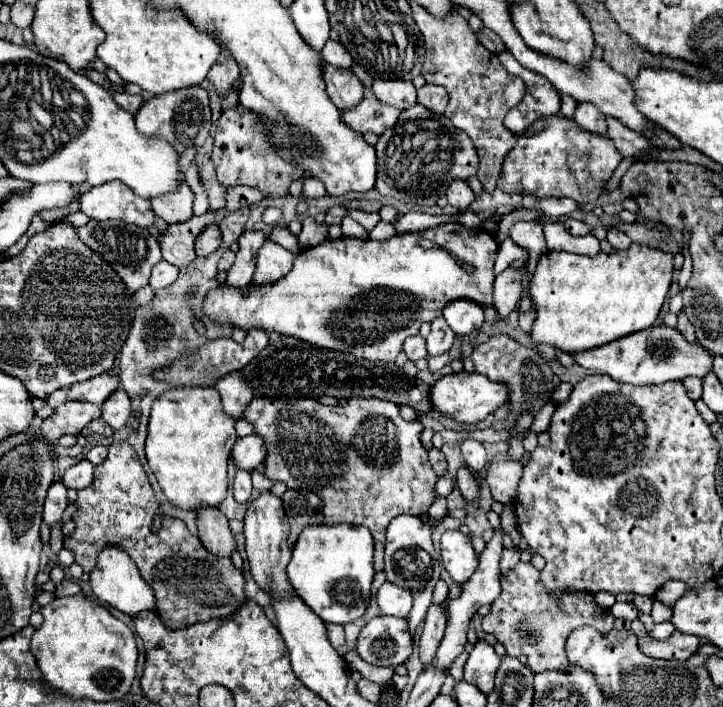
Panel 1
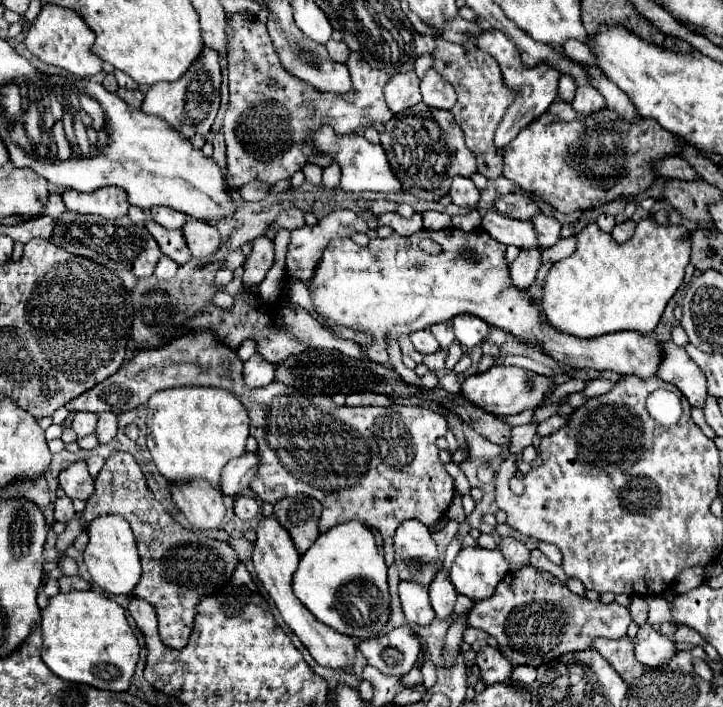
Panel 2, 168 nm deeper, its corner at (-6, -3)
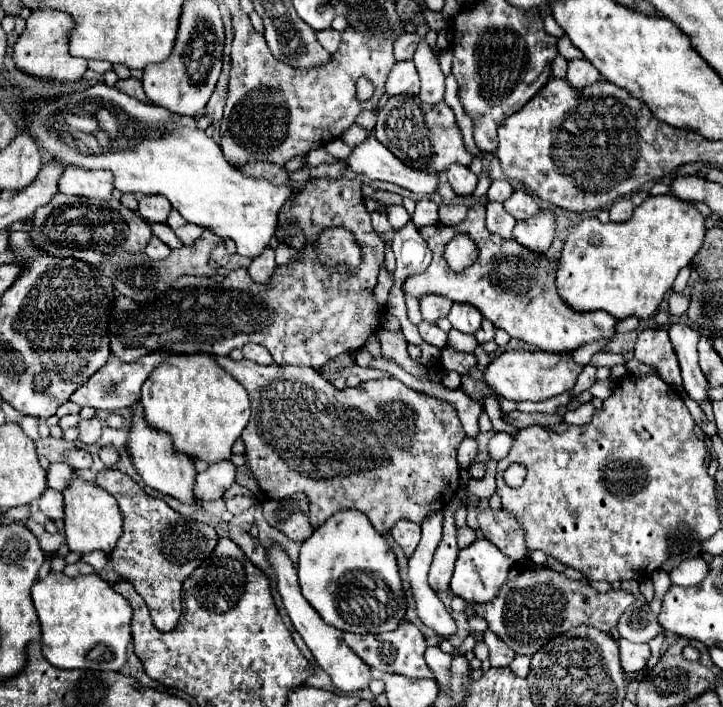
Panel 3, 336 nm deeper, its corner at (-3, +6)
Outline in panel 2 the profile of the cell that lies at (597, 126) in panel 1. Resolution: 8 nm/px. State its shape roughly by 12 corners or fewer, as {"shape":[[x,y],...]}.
{"shape":[[592,85],[576,89],[574,111],[592,113],[606,105]]}

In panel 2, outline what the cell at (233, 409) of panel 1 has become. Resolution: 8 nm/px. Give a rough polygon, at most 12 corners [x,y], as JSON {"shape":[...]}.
{"shape":[[252,355],[244,363],[248,387],[272,383],[276,367]]}

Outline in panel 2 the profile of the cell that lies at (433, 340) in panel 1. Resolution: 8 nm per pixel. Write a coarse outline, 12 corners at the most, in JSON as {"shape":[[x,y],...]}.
{"shape":[[436,323],[432,335],[448,349],[454,341],[452,323]]}

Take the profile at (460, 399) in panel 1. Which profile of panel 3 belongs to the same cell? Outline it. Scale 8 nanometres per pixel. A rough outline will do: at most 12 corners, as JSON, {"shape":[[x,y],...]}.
{"shape":[[509,350],[483,380],[505,400],[571,390],[583,366],[569,354]]}

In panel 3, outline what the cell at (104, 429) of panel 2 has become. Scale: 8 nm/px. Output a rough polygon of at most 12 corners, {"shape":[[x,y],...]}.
{"shape":[[101,418],[79,422],[79,440],[93,444],[101,436]]}

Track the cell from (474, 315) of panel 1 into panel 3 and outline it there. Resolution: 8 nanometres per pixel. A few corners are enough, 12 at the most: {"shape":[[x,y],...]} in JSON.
{"shape":[[453,304],[449,322],[455,330],[475,334],[483,316],[475,306]]}

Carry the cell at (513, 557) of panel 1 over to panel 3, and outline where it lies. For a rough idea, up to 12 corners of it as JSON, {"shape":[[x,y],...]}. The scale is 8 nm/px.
{"shape":[[483,510],[485,538],[513,560],[527,558],[523,528],[505,510]]}

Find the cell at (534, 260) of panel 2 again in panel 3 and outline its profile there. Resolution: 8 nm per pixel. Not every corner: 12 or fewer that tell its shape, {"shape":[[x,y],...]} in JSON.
{"shape":[[549,210],[517,222],[513,238],[535,254],[545,254],[555,238]]}

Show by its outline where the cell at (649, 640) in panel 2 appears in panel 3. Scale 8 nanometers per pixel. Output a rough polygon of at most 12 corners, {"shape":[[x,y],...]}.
{"shape":[[619,640],[621,666],[639,672],[651,656],[649,644]]}

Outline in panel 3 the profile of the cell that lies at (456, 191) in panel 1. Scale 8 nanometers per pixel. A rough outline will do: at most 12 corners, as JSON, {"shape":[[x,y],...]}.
{"shape":[[461,164],[447,170],[457,196],[473,194],[477,176]]}

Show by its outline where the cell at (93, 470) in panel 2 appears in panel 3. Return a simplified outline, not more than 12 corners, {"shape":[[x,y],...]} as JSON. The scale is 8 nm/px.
{"shape":[[71,448],[65,462],[75,468],[91,468],[93,460],[87,450]]}

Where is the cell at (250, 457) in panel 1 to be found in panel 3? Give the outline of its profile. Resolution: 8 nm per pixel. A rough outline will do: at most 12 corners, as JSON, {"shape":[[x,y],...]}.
{"shape":[[233,460],[197,474],[201,502],[221,498],[237,476]]}

